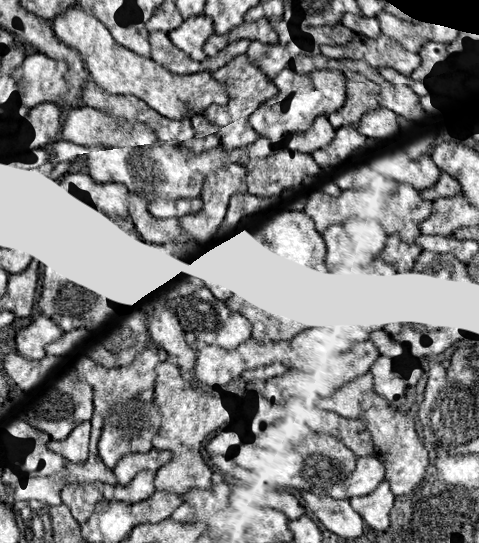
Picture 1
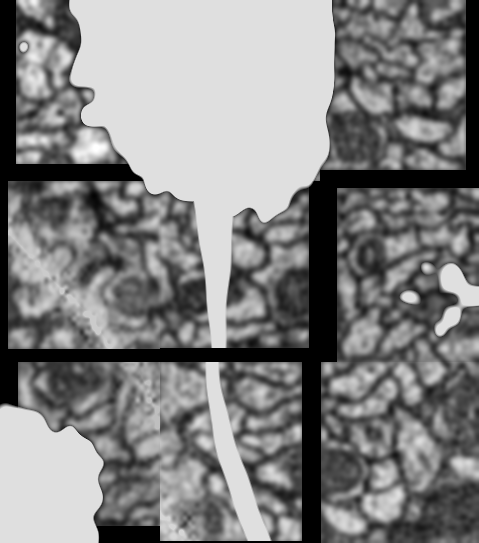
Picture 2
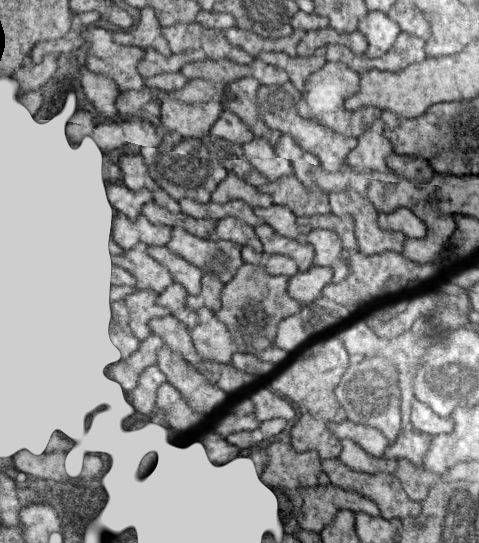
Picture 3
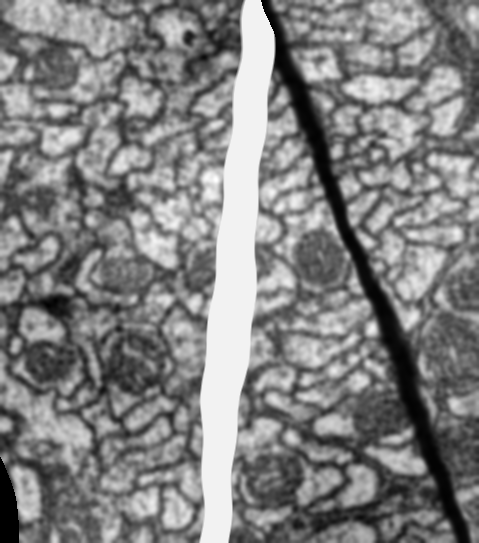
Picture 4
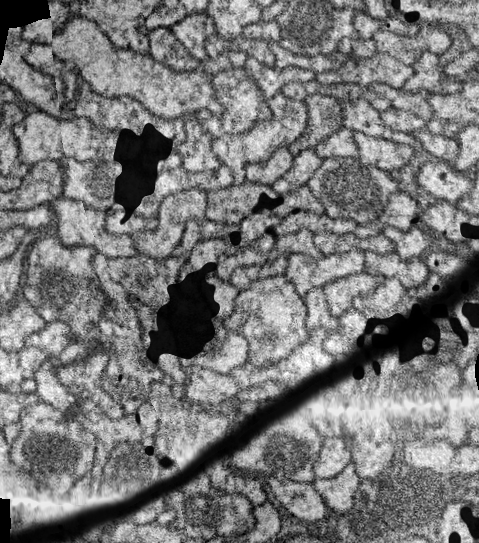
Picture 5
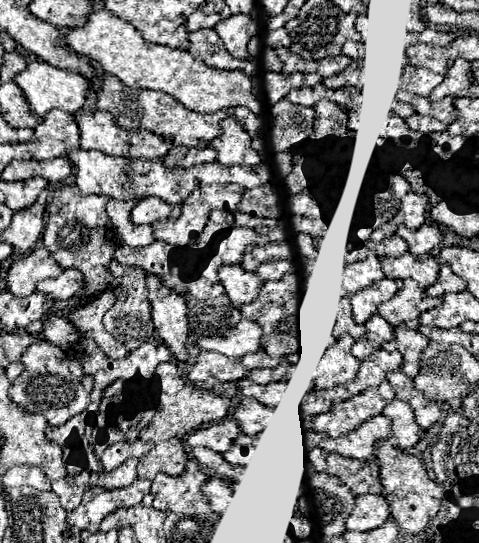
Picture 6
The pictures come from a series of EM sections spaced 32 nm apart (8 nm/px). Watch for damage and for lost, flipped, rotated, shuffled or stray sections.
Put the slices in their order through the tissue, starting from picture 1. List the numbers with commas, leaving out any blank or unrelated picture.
1, 5, 6, 3, 2, 4

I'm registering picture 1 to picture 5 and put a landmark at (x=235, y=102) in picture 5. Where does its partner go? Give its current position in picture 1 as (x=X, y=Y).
(x=240, y=90)

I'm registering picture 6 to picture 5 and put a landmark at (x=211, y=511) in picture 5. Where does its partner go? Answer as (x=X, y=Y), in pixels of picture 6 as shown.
(x=207, y=533)

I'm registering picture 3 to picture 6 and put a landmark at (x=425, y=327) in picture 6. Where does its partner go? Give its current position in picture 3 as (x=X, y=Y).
(x=127, y=287)

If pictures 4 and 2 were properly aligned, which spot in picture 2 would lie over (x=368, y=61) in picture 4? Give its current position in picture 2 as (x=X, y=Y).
(x=413, y=101)

